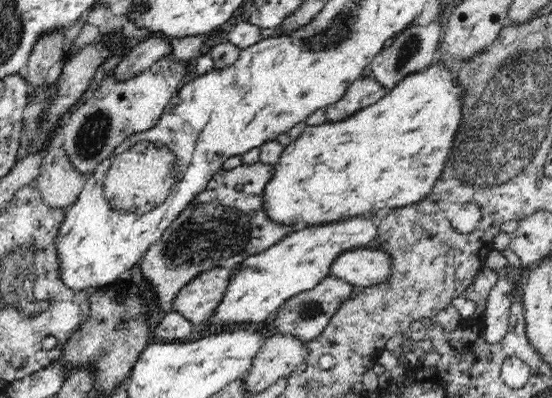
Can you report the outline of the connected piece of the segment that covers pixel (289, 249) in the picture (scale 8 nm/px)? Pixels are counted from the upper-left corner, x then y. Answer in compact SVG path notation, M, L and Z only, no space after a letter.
M372 214L353 217L325 225L311 225L295 229L277 245L263 253L247 257L231 270L227 289L215 313L207 319L207 327L223 325L245 325L259 323L273 318L276 311L290 297L313 289L330 273L333 259L341 253L374 246L378 229L373 225Z

